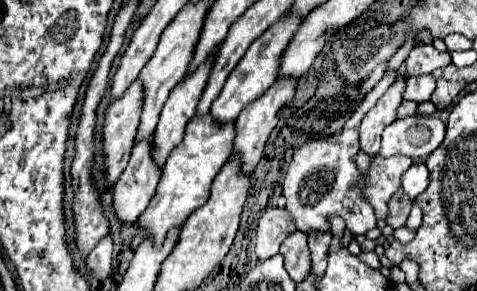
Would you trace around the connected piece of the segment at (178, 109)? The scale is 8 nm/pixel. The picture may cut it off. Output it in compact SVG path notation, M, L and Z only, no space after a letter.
M213 55L207 63L203 63L203 67L199 67L199 71L195 71L195 75L191 75L191 79L187 79L187 83L181 81L169 93L169 99L163 105L159 125L151 141L151 159L159 169L163 169L169 153L185 137L185 127L195 115L195 107L197 107L199 95L203 93L201 89L207 83L211 65L213 65Z

